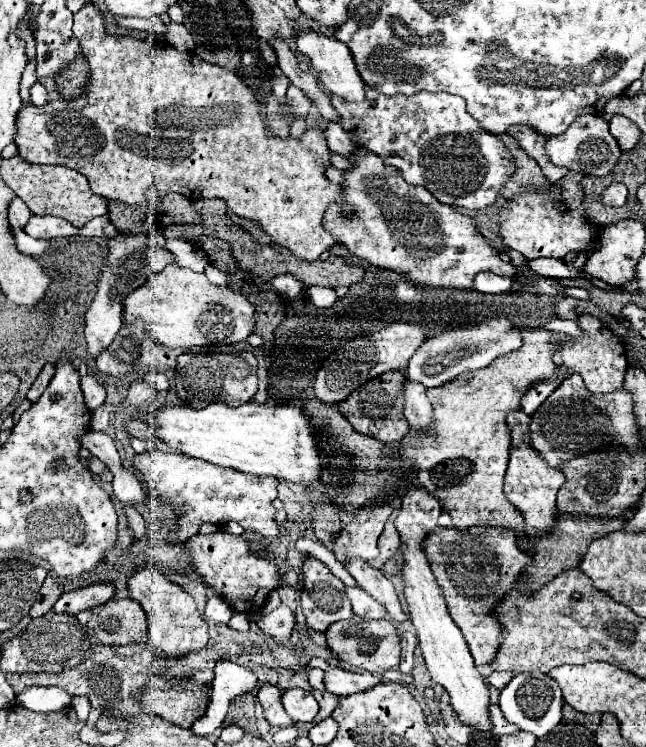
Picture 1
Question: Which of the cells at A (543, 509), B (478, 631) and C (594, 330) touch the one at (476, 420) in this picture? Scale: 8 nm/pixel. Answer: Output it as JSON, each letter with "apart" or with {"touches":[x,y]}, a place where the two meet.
{"A":{"touches":[505,495]},"B":{"touches":[486,525]},"C":{"touches":[543,380]}}

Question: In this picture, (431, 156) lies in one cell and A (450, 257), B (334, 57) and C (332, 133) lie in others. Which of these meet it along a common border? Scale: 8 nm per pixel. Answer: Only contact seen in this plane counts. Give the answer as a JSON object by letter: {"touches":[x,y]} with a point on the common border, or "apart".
{"A":{"touches":[403,176]},"B":{"touches":[352,102]},"C":{"touches":[346,132]}}

